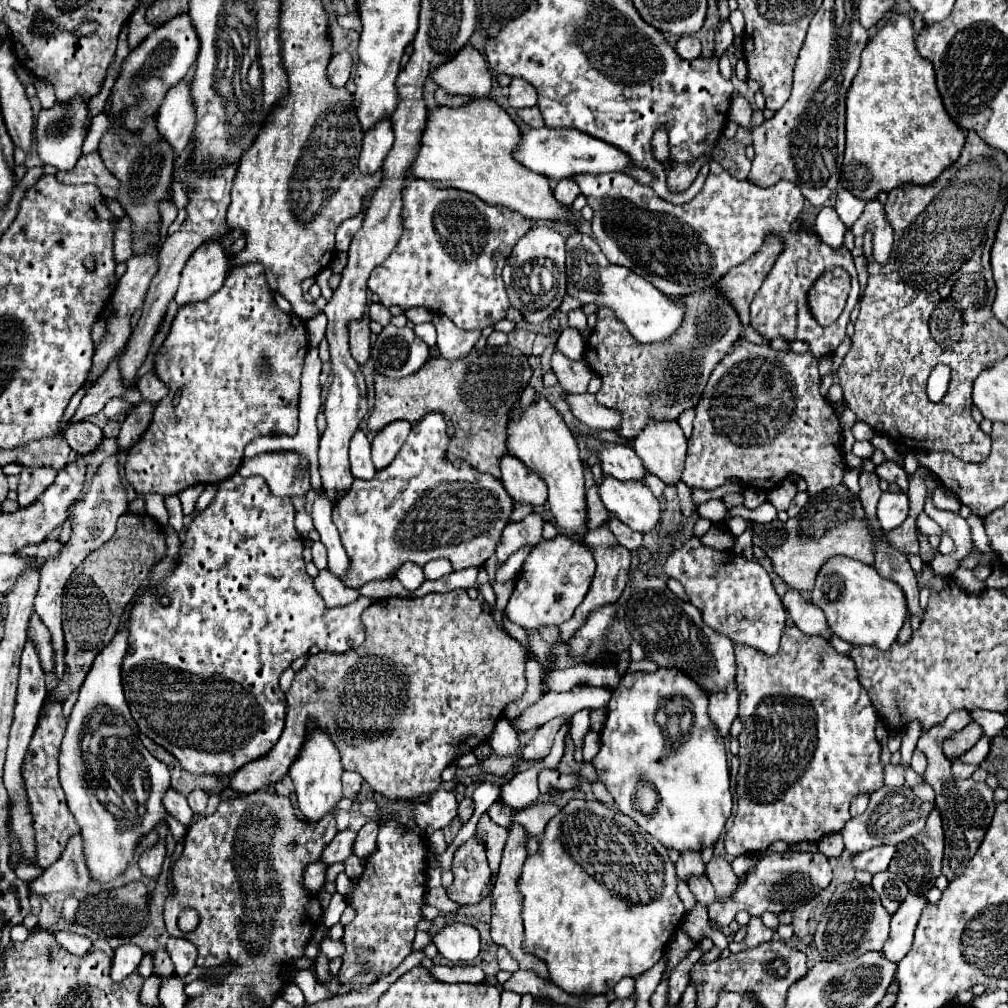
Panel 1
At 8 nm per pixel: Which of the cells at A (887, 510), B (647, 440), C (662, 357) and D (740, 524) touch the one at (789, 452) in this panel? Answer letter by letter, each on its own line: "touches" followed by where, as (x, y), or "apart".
A: apart
B: touches (684, 459)
C: touches (710, 375)
D: apart

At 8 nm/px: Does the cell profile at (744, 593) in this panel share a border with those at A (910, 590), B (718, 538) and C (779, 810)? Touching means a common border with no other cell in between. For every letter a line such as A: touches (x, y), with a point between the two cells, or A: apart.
A: apart
B: touches (714, 548)
C: touches (761, 652)

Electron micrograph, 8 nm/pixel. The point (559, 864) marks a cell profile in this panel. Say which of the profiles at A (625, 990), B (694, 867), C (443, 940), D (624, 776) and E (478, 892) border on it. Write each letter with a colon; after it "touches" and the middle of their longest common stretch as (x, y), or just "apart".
A: touches (623, 978)
B: touches (675, 873)
C: apart
D: touches (641, 827)
E: apart

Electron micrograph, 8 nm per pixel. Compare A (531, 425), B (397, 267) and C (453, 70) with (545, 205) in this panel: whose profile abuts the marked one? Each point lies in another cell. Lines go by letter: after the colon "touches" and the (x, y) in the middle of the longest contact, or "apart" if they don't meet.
A: apart
B: touches (476, 196)
C: touches (479, 99)

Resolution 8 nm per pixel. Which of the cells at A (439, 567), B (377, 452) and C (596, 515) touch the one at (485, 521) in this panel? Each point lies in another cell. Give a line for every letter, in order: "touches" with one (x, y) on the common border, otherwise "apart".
A: touches (439, 558)
B: touches (398, 451)
C: apart

